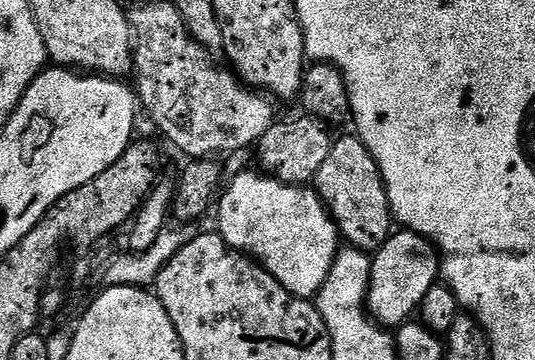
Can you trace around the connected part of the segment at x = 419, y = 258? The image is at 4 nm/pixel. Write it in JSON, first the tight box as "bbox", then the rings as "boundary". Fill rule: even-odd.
{"bbox":[366,229,441,327],"boundary":[[[406,229],[394,232],[372,256],[366,306],[370,316],[385,327],[408,322],[440,275],[441,256],[427,236]]]}

